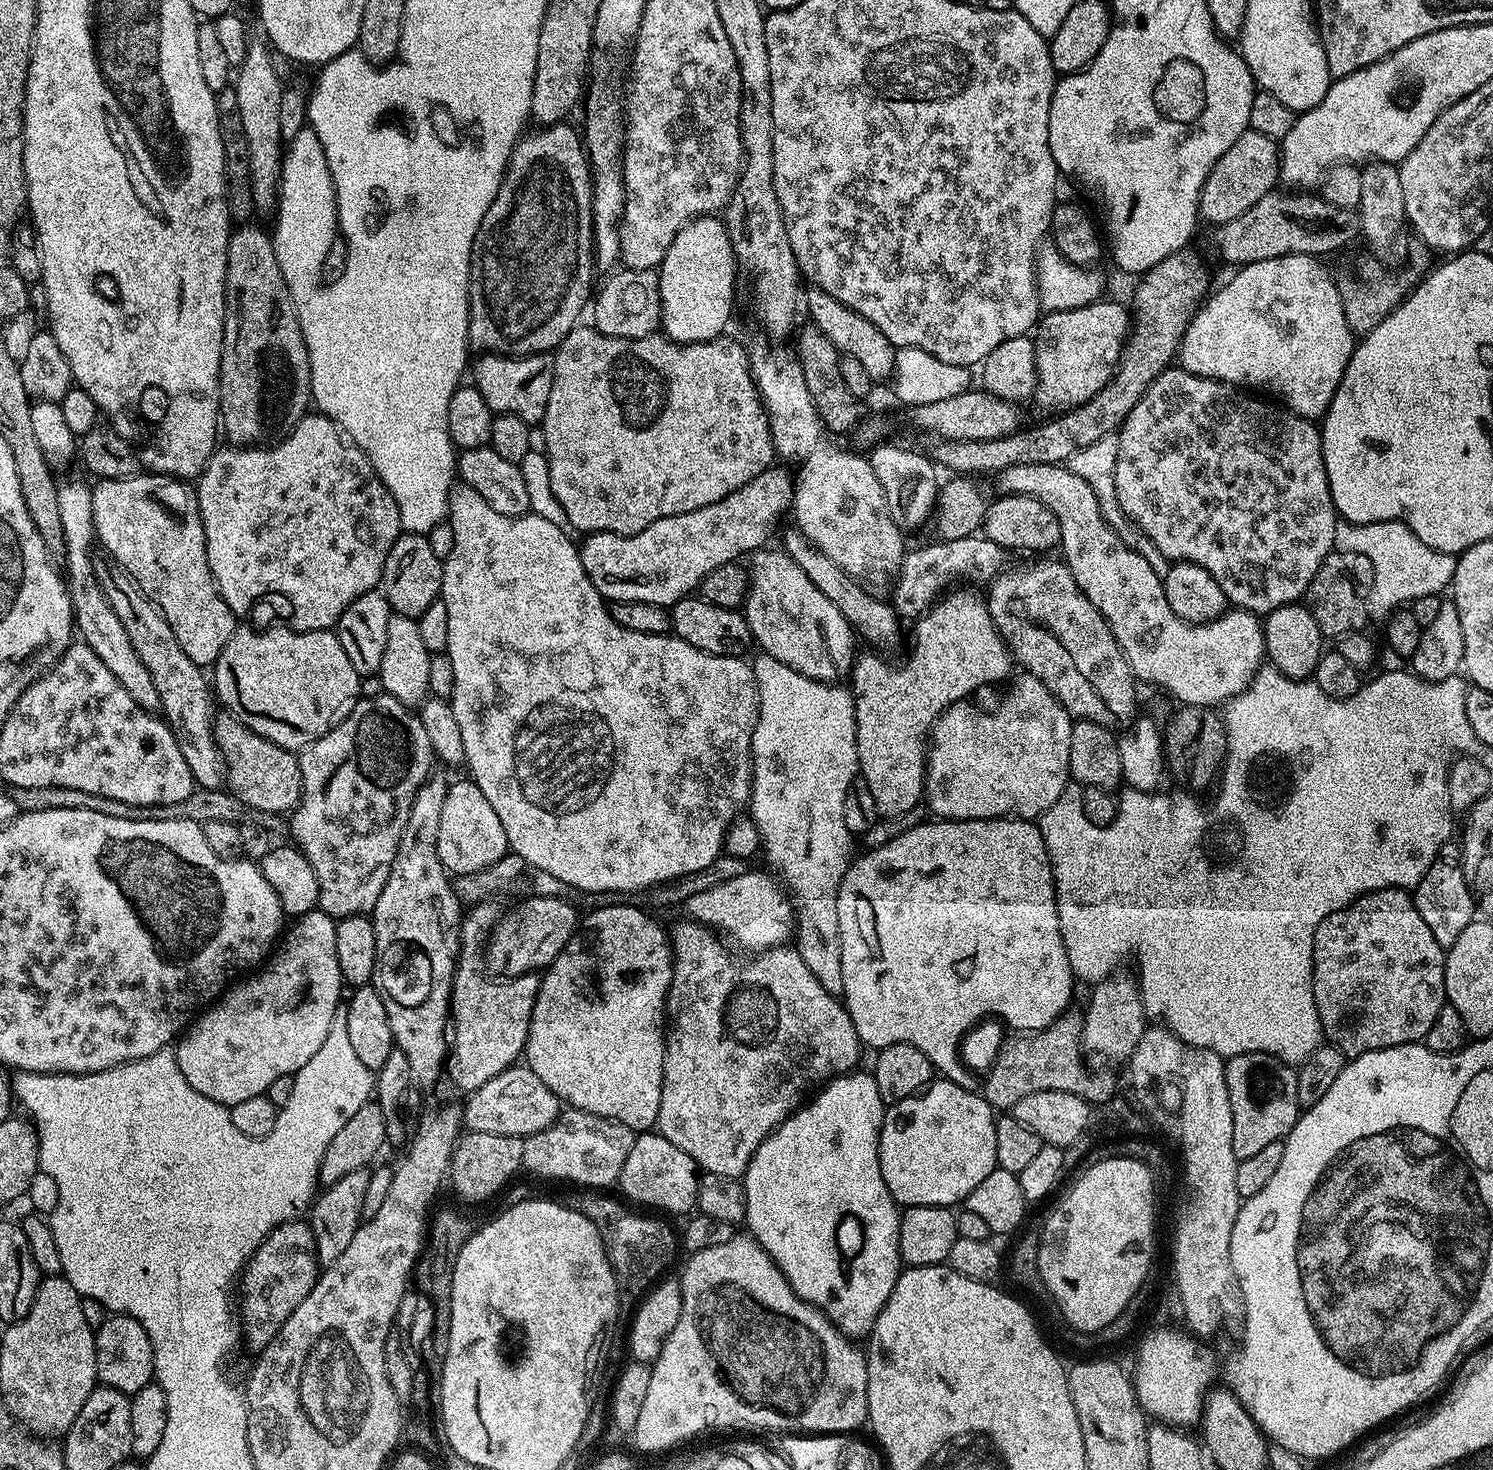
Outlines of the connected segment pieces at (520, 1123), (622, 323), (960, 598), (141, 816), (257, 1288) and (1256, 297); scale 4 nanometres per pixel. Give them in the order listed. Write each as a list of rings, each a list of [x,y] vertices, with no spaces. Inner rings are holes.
[[[515,1064],[495,1075],[478,1090],[469,1093],[462,1108],[463,1125],[471,1132],[486,1132],[508,1137],[532,1136],[553,1124],[562,1111],[562,1102],[546,1082],[527,1065]]]
[[[621,267],[607,277],[608,280],[594,296],[591,323],[610,338],[637,340],[653,335],[660,328],[660,278],[653,269],[634,270]]]
[[[960,586],[957,592],[949,591],[941,595],[940,599],[915,621],[916,629],[912,632],[912,649],[908,652],[908,657],[901,664],[891,664],[888,660],[883,660],[881,653],[876,650],[864,650],[857,655],[856,660],[852,663],[850,673],[850,691],[856,701],[856,745],[858,746],[858,776],[870,786],[870,794],[876,803],[877,813],[881,817],[893,817],[906,814],[911,808],[917,807],[921,803],[924,794],[924,766],[926,763],[926,745],[930,739],[932,725],[952,704],[959,704],[967,701],[971,692],[976,692],[979,688],[984,688],[987,684],[996,684],[999,680],[1007,681],[1009,679],[1008,671],[1014,668],[1014,661],[1008,645],[1005,644],[1004,638],[1000,636],[996,629],[996,624],[991,620],[988,613],[988,606],[983,595],[971,592],[971,587]]]
[[[11,787],[9,796],[15,802],[17,811],[37,812],[50,809],[88,809],[114,818],[126,818],[127,821],[194,821],[203,824],[206,821],[234,822],[235,824],[260,824],[274,838],[287,835],[287,819],[277,812],[260,811],[242,802],[240,798],[225,789],[196,788],[183,800],[168,806],[133,806],[116,798],[105,795],[89,794],[84,790],[70,787]]]
[[[297,1218],[287,1220],[282,1226],[275,1228],[260,1243],[258,1250],[254,1250],[238,1281],[238,1320],[242,1325],[243,1343],[248,1343],[253,1350],[265,1348],[278,1334],[278,1330],[282,1330],[286,1318],[290,1318],[290,1314],[294,1314],[294,1310],[302,1306],[302,1298],[310,1294],[316,1284],[317,1275],[316,1243],[311,1227],[303,1219]]]
[[[1293,254],[1237,267],[1228,284],[1217,292],[1215,289],[1196,309],[1180,340],[1179,367],[1190,374],[1221,380],[1244,390],[1261,388],[1269,392],[1264,394],[1282,402],[1289,412],[1308,420],[1323,417],[1332,407],[1332,399],[1358,340],[1346,322],[1337,281],[1332,281],[1331,274],[1320,264],[1323,263],[1317,257]]]

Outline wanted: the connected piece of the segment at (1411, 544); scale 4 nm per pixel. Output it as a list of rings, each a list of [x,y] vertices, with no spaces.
[[[1371,520],[1368,524],[1337,523],[1334,548],[1340,554],[1353,552],[1356,556],[1365,556],[1368,559],[1368,564],[1372,567],[1372,593],[1367,593],[1366,603],[1368,615],[1373,621],[1380,619],[1383,621],[1385,619],[1384,611],[1387,608],[1396,610],[1401,606],[1411,605],[1412,601],[1418,598],[1440,596],[1443,593],[1443,588],[1445,591],[1451,585],[1456,569],[1457,557],[1453,553],[1434,550],[1430,546],[1426,546],[1426,542],[1422,542],[1422,538],[1418,538],[1418,534],[1414,534],[1414,530],[1410,530],[1400,520]]]

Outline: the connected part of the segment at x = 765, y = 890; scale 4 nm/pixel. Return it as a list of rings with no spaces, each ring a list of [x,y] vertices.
[[[749,870],[721,885],[711,886],[700,894],[686,898],[682,908],[688,911],[685,912],[687,919],[723,934],[729,941],[732,939],[738,947],[745,948],[748,954],[759,954],[769,948],[787,945],[794,936],[792,901],[785,889],[767,871],[764,872]]]

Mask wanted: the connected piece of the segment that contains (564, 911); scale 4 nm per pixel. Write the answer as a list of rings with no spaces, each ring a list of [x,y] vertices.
[[[529,896],[521,899],[517,908],[512,908],[496,921],[486,940],[486,960],[496,968],[508,964],[509,977],[524,976],[528,972],[547,969],[576,933],[578,915],[571,899],[563,896]]]

